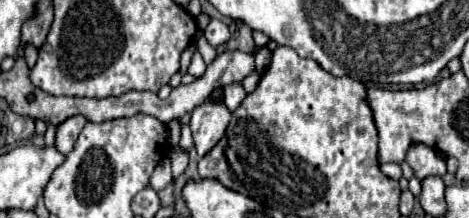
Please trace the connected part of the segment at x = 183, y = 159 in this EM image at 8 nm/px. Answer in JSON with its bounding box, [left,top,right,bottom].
[172,148,188,178]

